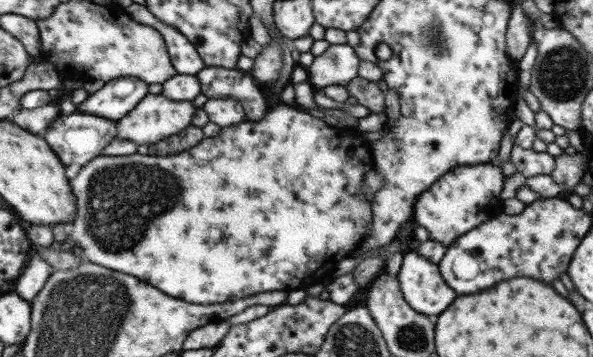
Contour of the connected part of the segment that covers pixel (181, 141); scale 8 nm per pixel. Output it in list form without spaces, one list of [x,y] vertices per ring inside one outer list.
[[[193,125],[181,129],[172,137],[165,137],[161,141],[151,145],[136,147],[138,155],[170,156],[191,149],[203,139],[203,131]]]

